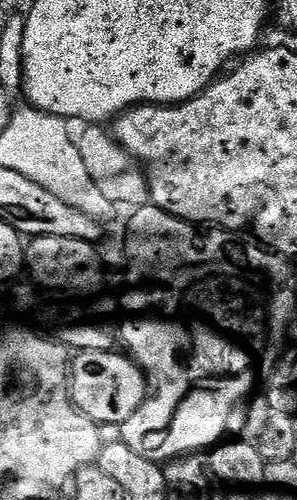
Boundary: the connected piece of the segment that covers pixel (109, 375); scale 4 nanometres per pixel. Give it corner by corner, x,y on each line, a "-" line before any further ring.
82,351
69,369
69,395
92,423
125,423
147,398
147,376
128,354
111,351

